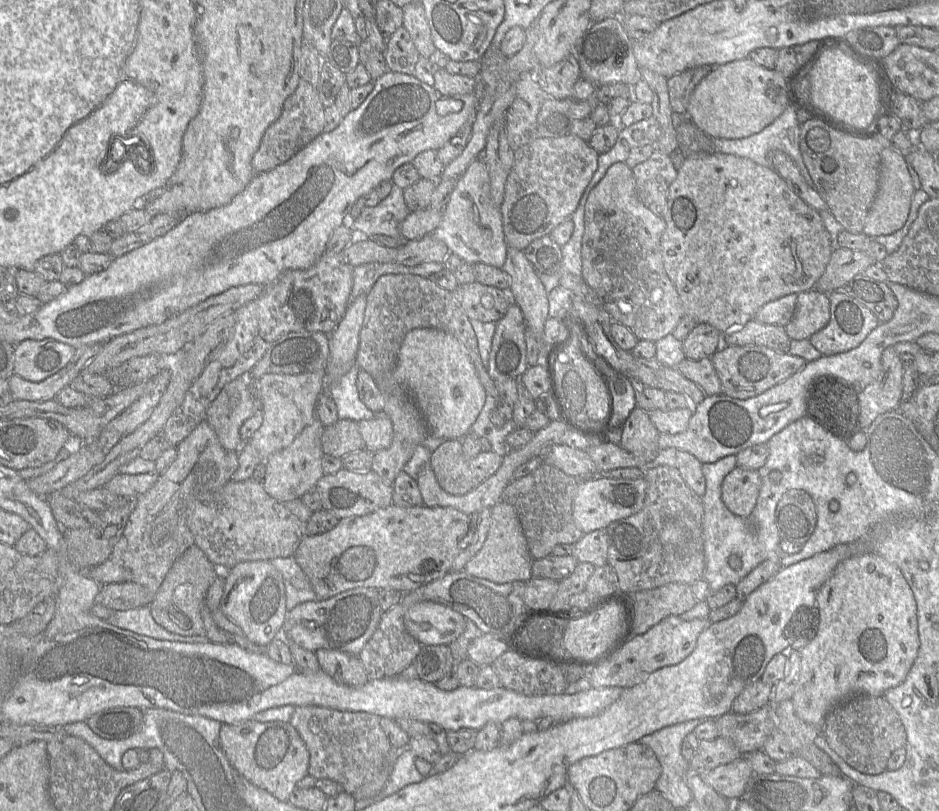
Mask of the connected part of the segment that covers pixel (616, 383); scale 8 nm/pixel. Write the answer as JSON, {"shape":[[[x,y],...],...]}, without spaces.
{"shape":[[[584,335],[581,336],[581,348],[584,358],[604,377],[611,392],[613,401],[611,429],[614,430],[616,427],[622,426],[630,413],[637,407],[638,385],[631,378],[614,370],[602,357],[596,357],[591,353]]]}

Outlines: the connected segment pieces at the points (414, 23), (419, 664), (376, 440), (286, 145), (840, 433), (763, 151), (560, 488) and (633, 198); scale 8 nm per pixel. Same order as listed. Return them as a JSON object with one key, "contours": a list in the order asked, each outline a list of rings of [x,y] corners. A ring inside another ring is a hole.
{"contours":[[[[411,1],[403,10],[403,26],[409,32],[409,35],[419,52],[423,57],[430,58],[436,50],[428,25],[424,7],[420,1]]],[[[446,644],[422,646],[414,660],[418,678],[429,683],[436,683],[455,666],[450,647]]],[[[376,414],[372,419],[360,420],[357,423],[366,450],[375,453],[387,449],[392,444],[393,425],[386,414]]],[[[300,78],[296,90],[284,101],[281,115],[264,132],[251,161],[255,174],[266,172],[289,160],[301,148],[323,132],[325,106],[317,88]]],[[[833,376],[813,380],[807,392],[806,412],[810,419],[843,440],[860,431],[857,390]]],[[[788,105],[780,116],[756,134],[740,139],[712,138],[712,141],[716,152],[748,158],[765,167],[772,167],[771,156],[774,151],[783,151],[796,163],[808,185],[814,187],[800,151],[800,123],[797,119],[797,109],[793,106]]],[[[542,463],[528,475],[511,480],[504,488],[501,501],[508,502],[515,508],[529,553],[534,560],[550,555],[558,544],[573,545],[584,535],[575,525],[572,515],[578,482],[578,478]]],[[[625,162],[611,165],[592,189],[585,205],[584,220],[582,277],[598,294],[602,300],[602,307],[612,321],[626,326],[639,340],[656,342],[672,333],[684,316],[684,309],[663,265],[661,236],[666,229],[666,222],[640,201],[633,171]]]]}

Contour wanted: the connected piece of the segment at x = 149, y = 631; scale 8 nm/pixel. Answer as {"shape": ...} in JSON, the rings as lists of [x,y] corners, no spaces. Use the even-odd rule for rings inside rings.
{"shape":[[[150,606],[115,611],[106,621],[118,628],[157,640],[183,643],[210,642],[205,635],[182,636],[167,631],[154,620]]]}

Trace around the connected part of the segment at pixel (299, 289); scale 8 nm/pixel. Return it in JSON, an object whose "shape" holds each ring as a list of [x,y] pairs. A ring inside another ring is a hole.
{"shape":[[[325,250],[311,267],[288,270],[280,275],[276,281],[265,285],[262,293],[256,299],[234,311],[235,326],[232,336],[188,389],[179,411],[192,421],[194,426],[198,425],[206,419],[208,407],[220,393],[221,389],[230,381],[240,376],[246,376],[270,345],[280,336],[302,330],[330,334],[341,321],[350,303],[353,269],[354,267],[345,260],[342,252],[336,253]]]}

